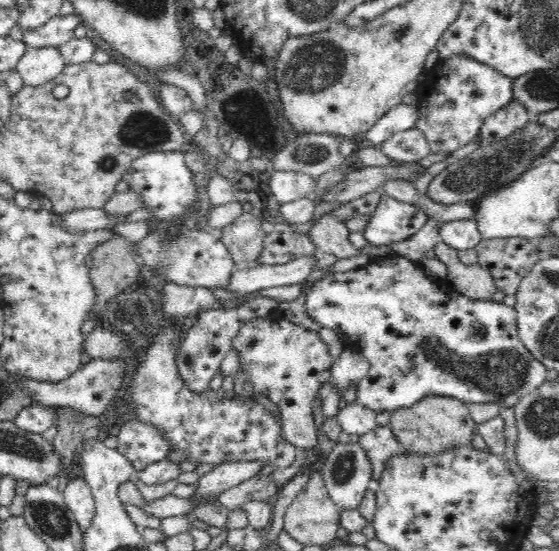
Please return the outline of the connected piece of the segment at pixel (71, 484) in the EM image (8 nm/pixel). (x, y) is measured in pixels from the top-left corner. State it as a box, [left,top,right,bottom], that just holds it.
[60,478,95,532]

